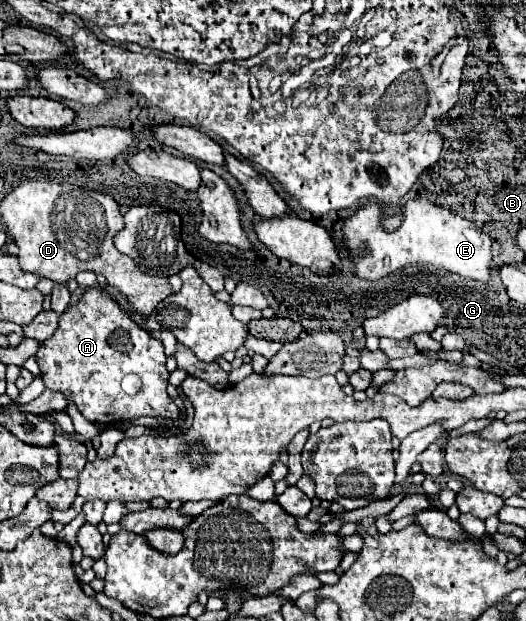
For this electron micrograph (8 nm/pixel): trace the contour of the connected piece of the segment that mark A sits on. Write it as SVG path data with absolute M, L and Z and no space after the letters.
M97 287L87 289L83 299L61 315L55 335L41 343L35 359L41 367L41 379L45 383L45 389L63 393L63 397L67 401L73 401L79 413L91 423L99 423L103 427L117 427L123 421L145 415L165 419L179 417L177 405L165 391L169 371L165 369L163 343L153 339L145 329L141 329L125 311L121 311L121 307L111 295Z

